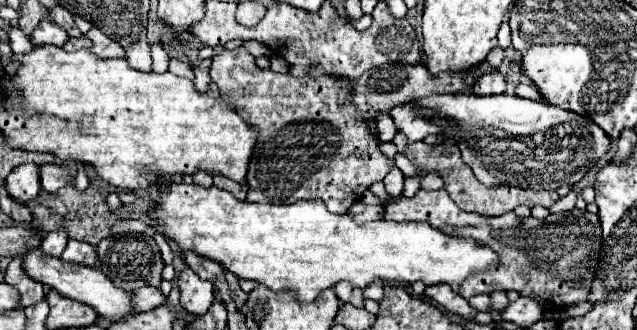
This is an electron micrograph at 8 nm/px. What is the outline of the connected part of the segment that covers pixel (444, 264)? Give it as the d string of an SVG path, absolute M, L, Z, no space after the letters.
M169 183L169 191L161 195L161 201L159 201L159 209L155 211L157 221L165 227L163 235L175 239L179 243L179 247L183 251L191 249L207 259L213 259L213 261L219 261L223 263L225 269L229 269L231 273L235 273L239 279L253 279L253 281L259 281L263 285L267 285L269 289L273 291L289 291L297 297L299 303L309 303L311 299L315 299L319 295L319 291L323 289L329 289L333 285L337 285L339 281L349 281L353 287L359 287L359 289L365 289L367 285L371 285L375 279L381 279L381 281L391 281L391 283L415 283L415 281L423 281L425 285L439 285L439 283L449 283L453 287L453 291L459 291L461 283L475 275L475 273L485 273L489 267L497 265L499 263L499 257L497 253L487 247L487 245L481 245L481 243L475 243L475 239L469 239L469 237L457 237L457 235L449 235L449 233L443 233L435 227L431 227L429 223L419 223L419 221L407 221L407 223L397 223L397 221L385 221L385 219L379 219L379 221L371 221L371 223L365 223L365 225L357 225L353 221L351 215L337 215L337 213L329 213L329 209L325 207L325 203L321 199L301 199L293 205L261 205L261 203L247 203L247 201L239 201L233 193L229 193L227 189L221 189L221 187L201 187L201 185L187 185L187 183Z

